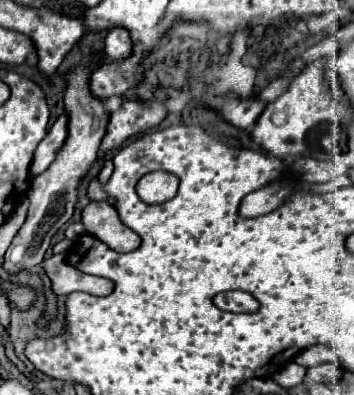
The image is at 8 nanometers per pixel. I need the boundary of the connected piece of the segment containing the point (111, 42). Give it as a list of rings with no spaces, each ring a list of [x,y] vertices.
[[[122,26],[110,28],[110,32],[108,32],[104,44],[106,44],[104,52],[106,52],[106,56],[108,56],[110,60],[126,58],[126,56],[132,52],[132,40],[130,40],[130,34],[128,34],[128,30],[122,28]]]

